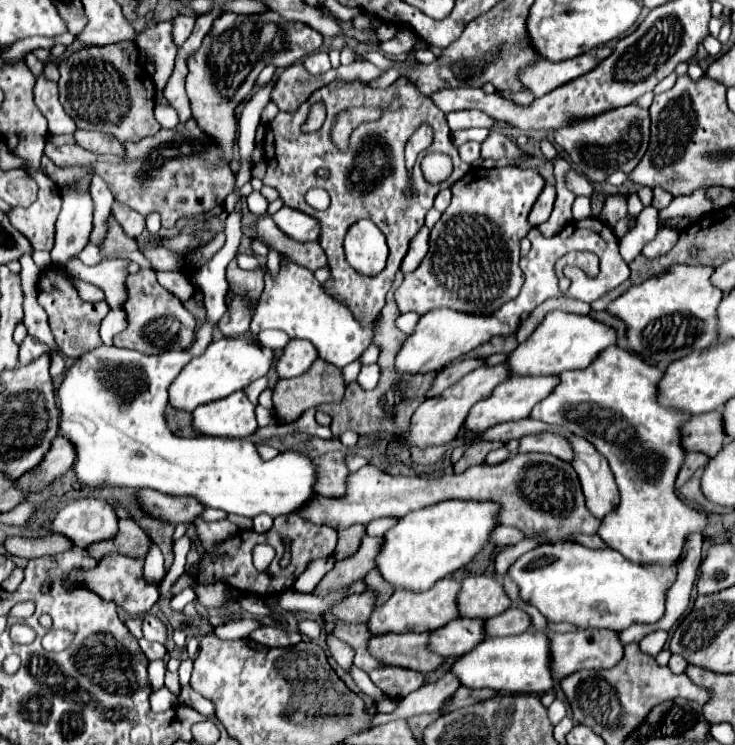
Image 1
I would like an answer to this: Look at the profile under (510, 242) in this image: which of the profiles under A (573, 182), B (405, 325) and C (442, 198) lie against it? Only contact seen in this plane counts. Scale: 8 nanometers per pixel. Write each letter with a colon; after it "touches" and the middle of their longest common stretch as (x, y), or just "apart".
A: apart
B: touches (412, 311)
C: touches (451, 200)

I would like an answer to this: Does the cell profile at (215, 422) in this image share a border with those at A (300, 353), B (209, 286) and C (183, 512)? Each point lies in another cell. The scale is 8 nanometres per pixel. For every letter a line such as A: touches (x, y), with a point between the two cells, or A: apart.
A: apart
B: touches (222, 437)
C: apart

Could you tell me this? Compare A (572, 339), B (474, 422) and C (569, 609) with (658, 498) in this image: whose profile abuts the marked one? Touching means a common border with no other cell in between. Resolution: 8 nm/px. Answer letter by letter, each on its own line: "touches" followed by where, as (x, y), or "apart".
A: touches (589, 363)
B: touches (547, 395)
C: touches (638, 562)

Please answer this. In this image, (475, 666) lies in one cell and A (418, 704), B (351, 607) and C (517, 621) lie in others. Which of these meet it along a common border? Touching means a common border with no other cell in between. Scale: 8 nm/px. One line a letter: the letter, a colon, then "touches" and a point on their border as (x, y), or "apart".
A: touches (455, 675)
B: apart
C: touches (510, 635)

